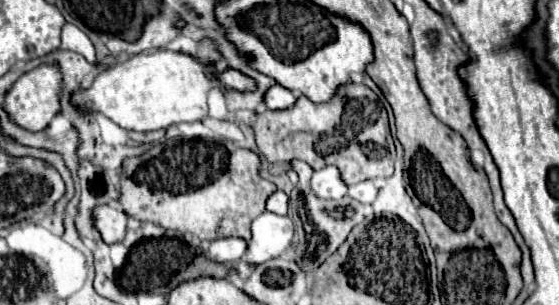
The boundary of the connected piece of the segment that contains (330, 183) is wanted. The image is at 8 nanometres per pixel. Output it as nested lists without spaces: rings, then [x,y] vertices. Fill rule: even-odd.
[[[325,167],[315,171],[311,187],[323,199],[341,199],[347,193],[347,185],[341,179],[341,171],[337,171],[337,167]]]

